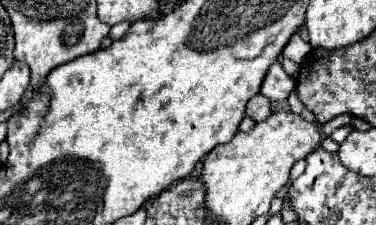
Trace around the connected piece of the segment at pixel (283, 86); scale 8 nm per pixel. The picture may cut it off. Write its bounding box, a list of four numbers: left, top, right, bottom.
[261,61,295,103]

